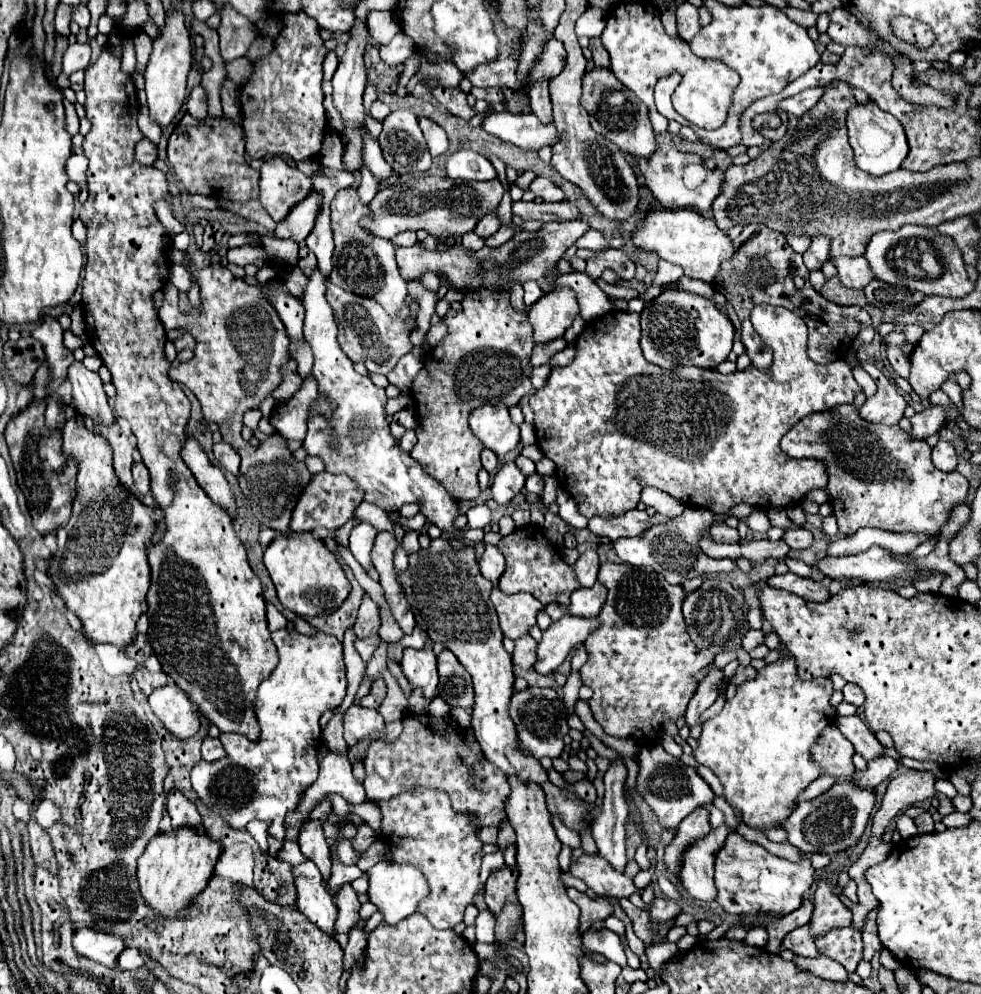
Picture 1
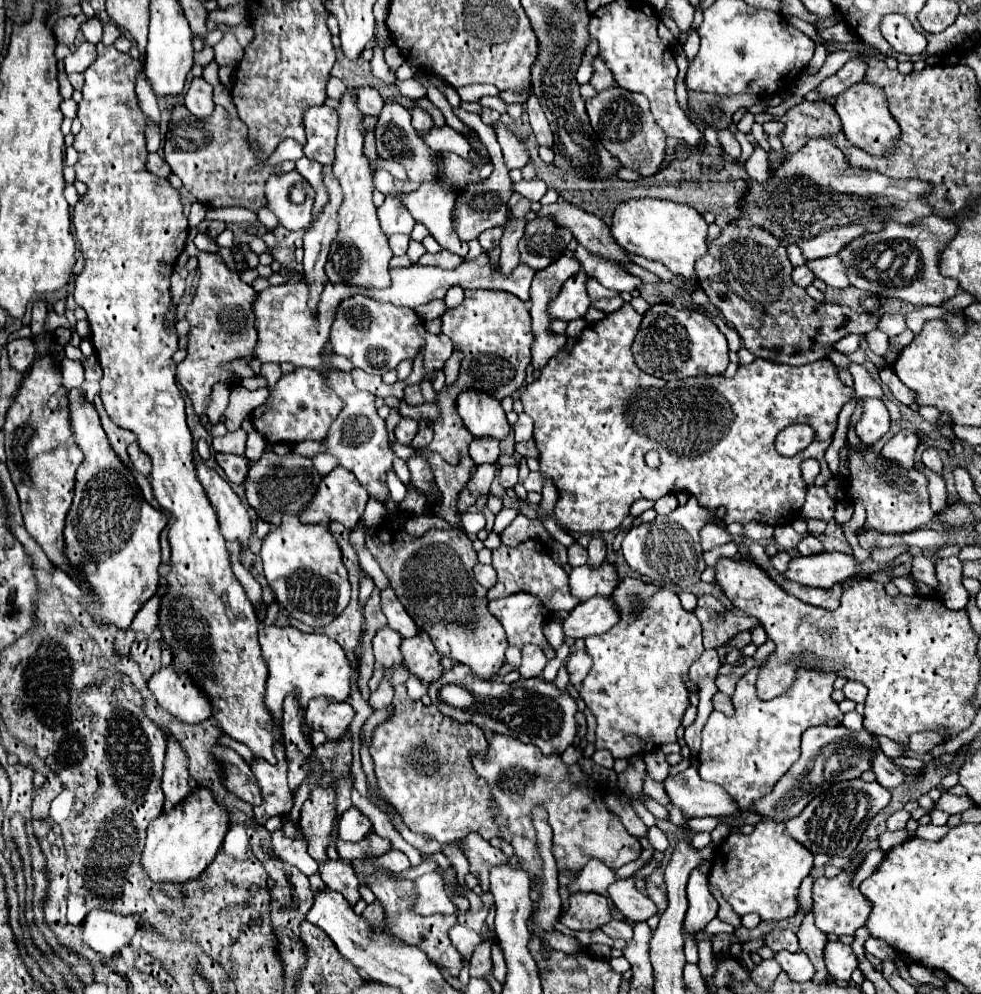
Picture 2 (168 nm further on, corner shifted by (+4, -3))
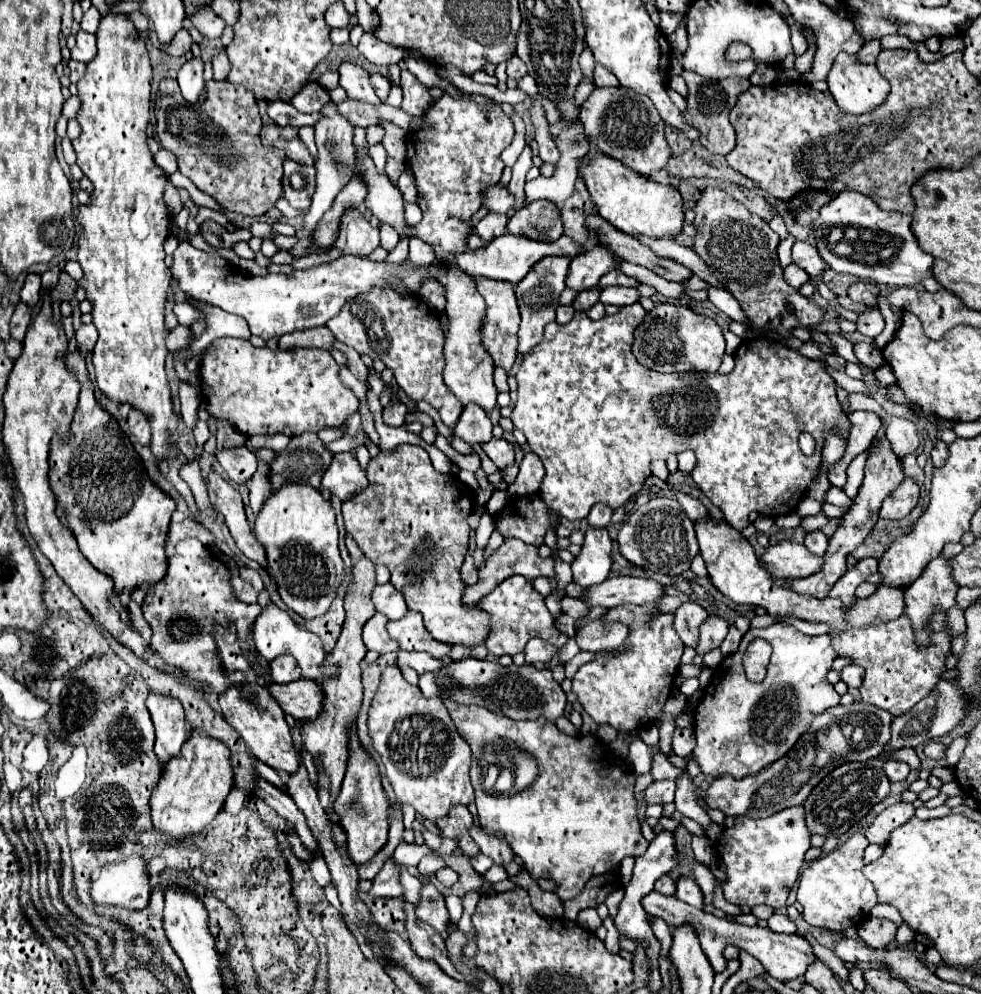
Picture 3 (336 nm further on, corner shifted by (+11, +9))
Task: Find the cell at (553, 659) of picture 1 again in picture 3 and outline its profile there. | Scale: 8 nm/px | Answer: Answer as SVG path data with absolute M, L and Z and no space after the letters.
M608 577L602 583L596 583L586 589L582 601L590 607L604 607L614 609L624 603L644 605L656 601L662 595L664 587L650 579L640 577Z

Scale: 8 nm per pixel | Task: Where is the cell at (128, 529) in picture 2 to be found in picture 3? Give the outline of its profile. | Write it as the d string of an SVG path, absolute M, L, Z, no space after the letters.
M74 353L68 357L66 367L80 381L80 403L74 413L72 433L74 439L70 443L62 443L60 439L52 441L50 449L50 485L56 495L58 507L64 511L68 521L68 529L74 533L82 555L104 575L114 581L114 593L122 593L124 589L130 593L142 585L154 585L166 573L166 533L170 525L170 515L176 509L176 503L160 491L148 477L140 455L134 451L130 439L120 431L118 423L100 407L94 399L94 387L90 383L84 359Z

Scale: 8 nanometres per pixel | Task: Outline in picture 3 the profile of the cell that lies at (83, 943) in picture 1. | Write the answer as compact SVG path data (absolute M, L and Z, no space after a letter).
M132 855L120 865L102 869L92 885L92 901L104 907L142 911L150 901L150 883L144 861Z

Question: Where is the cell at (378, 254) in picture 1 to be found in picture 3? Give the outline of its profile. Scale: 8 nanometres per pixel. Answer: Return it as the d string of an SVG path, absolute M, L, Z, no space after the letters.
M358 207L346 209L338 225L336 241L330 249L338 249L342 255L370 255L378 245L378 229L360 215Z

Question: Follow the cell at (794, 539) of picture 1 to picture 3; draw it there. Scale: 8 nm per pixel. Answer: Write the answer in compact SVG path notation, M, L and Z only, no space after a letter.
M810 531L804 537L804 545L812 551L812 553L824 553L828 547L828 537L824 541L824 533L822 531Z

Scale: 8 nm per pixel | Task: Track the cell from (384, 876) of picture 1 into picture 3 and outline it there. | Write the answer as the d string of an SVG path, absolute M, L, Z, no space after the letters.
M444 867L440 871L436 871L436 879L444 885L444 887L452 887L458 881L458 873L452 871L450 867Z

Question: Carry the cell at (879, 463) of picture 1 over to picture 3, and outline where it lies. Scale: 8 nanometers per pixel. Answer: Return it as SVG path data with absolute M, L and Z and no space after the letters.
M906 477L900 483L900 487L894 489L888 499L884 499L880 507L880 517L882 519L902 519L918 505L918 499L920 499L920 493L918 493L916 481Z

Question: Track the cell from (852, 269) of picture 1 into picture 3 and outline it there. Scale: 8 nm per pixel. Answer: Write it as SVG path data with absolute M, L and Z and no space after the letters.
M796 241L792 247L792 261L800 265L810 277L816 277L828 269L828 263L820 257L816 245L810 245L808 241Z

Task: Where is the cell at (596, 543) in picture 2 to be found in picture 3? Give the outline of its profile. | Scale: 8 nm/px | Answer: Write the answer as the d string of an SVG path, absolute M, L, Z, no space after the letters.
M594 505L590 515L588 515L588 525L592 529L600 529L600 527L606 527L610 523L610 517L612 517L612 509L606 507L606 505Z

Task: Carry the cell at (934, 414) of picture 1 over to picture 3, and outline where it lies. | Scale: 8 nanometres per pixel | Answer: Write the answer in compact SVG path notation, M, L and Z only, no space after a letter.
M880 437L876 439L870 449L868 449L868 461L866 461L866 467L864 467L864 483L854 499L854 505L852 509L842 517L842 523L838 527L838 531L834 533L834 537L830 539L828 543L828 549L826 549L826 561L824 561L824 569L812 577L806 577L806 579L792 579L790 581L790 589L796 591L796 593L808 593L808 595L814 595L818 599L824 599L830 589L834 587L834 583L844 575L846 571L846 557L866 539L866 535L872 531L876 519L878 519L878 509L884 501L884 497L888 497L888 493L892 489L896 489L900 485L900 481L904 479L904 469L902 469L902 461L900 457L896 457L896 453L892 451L890 447L890 441L888 437Z

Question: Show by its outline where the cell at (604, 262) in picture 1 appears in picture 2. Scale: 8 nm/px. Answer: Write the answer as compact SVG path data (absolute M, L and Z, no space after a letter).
M591 279L591 281L587 283L587 291L589 291L591 301L597 301L597 299L607 299L607 297L615 297L615 295L617 295L617 291L611 291L611 289L603 287L597 279Z

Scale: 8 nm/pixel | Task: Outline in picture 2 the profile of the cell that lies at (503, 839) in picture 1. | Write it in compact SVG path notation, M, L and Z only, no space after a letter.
M467 833L463 839L463 853L471 865L471 873L479 879L483 891L489 891L489 869L493 865L505 865L507 857L501 849L479 837L479 833Z

